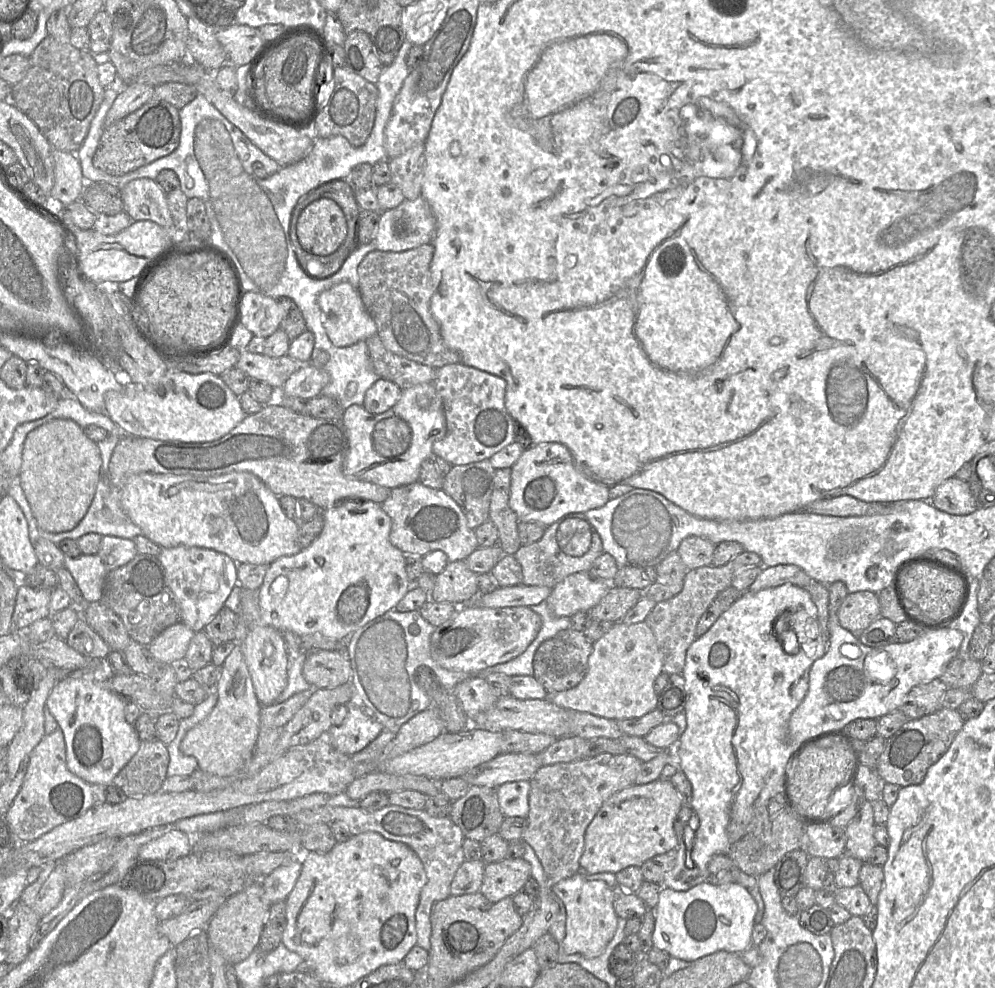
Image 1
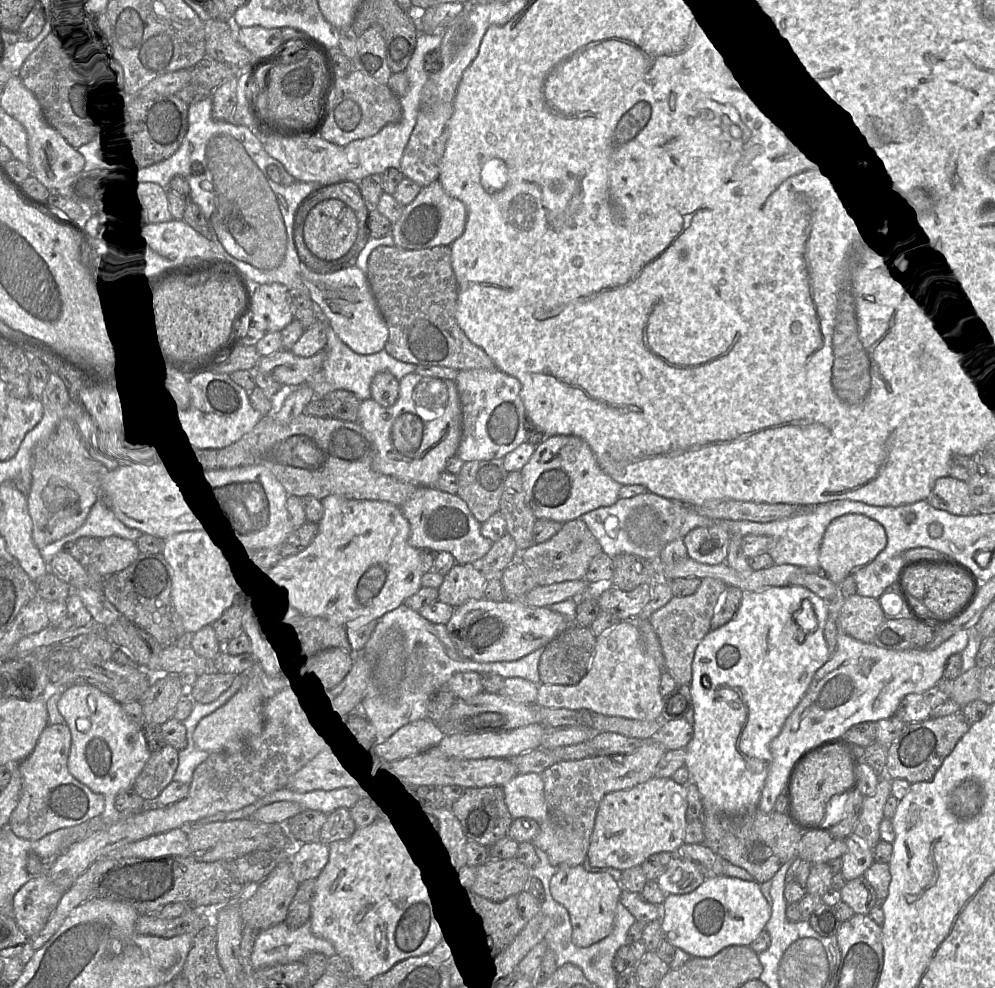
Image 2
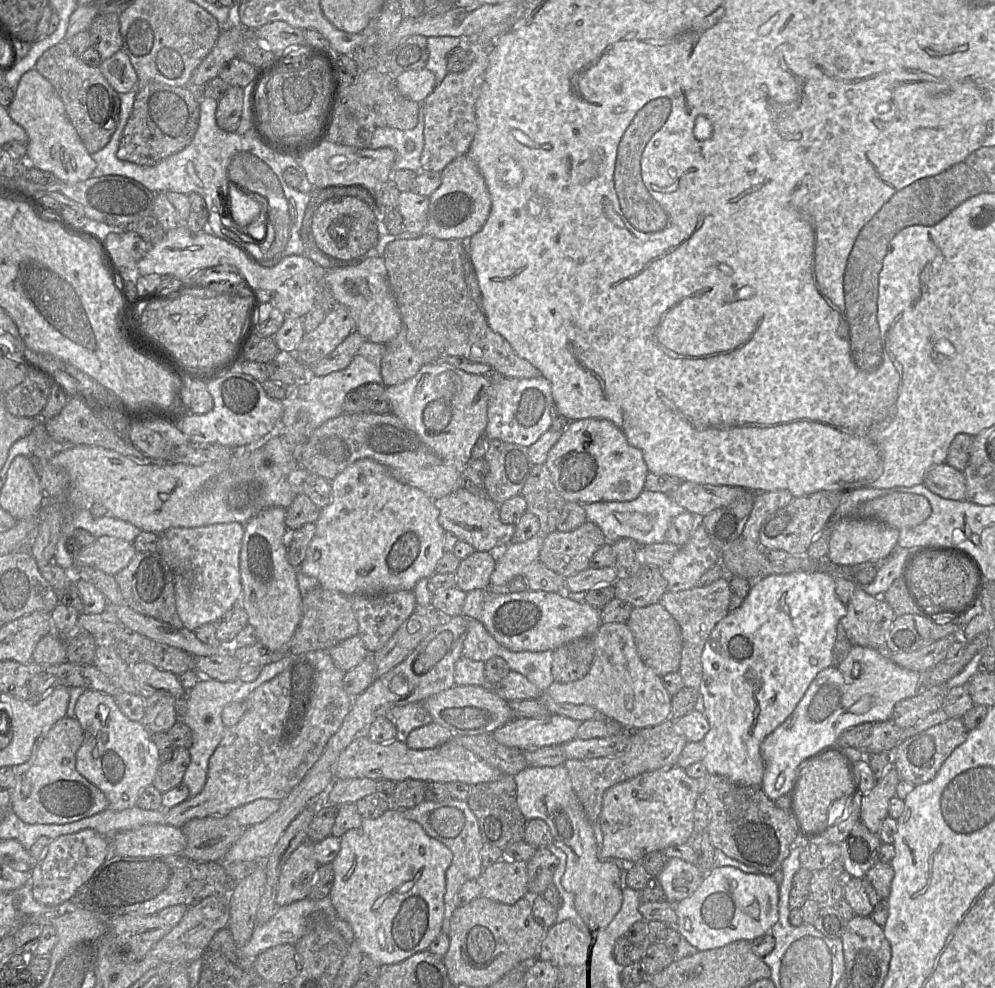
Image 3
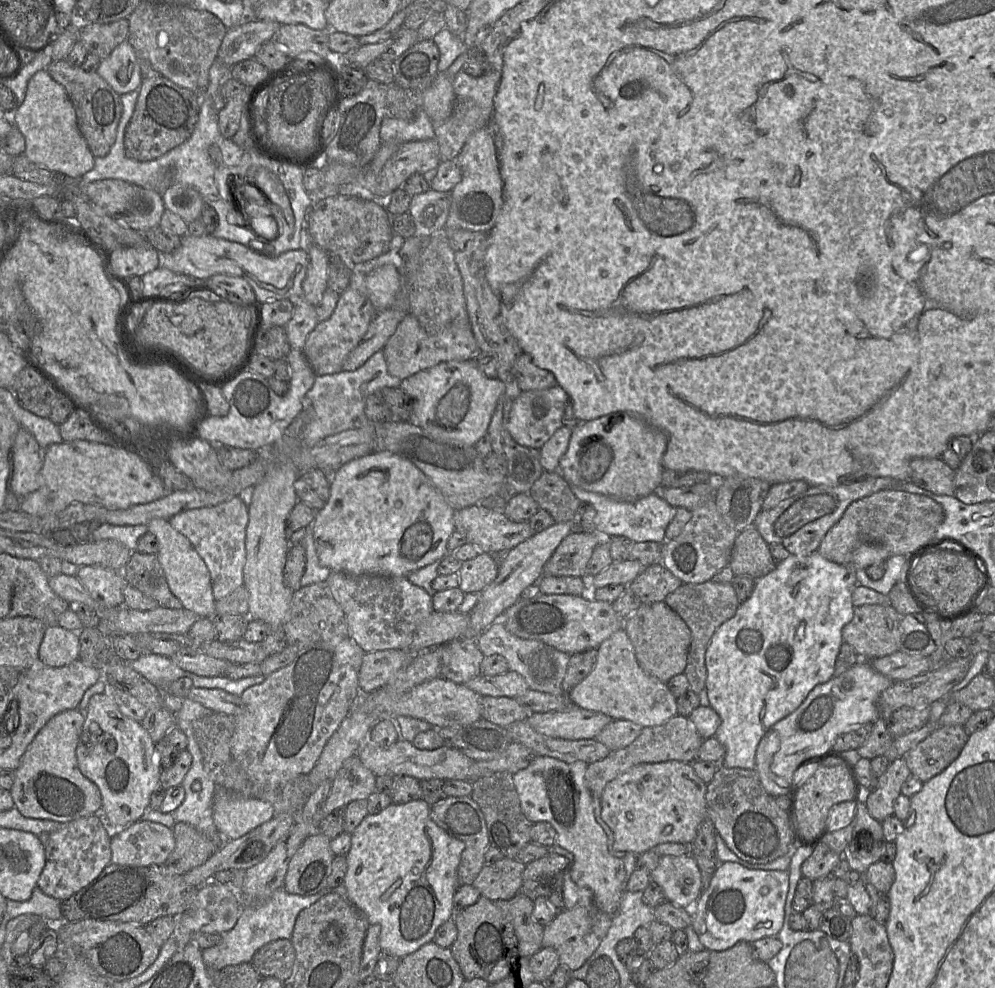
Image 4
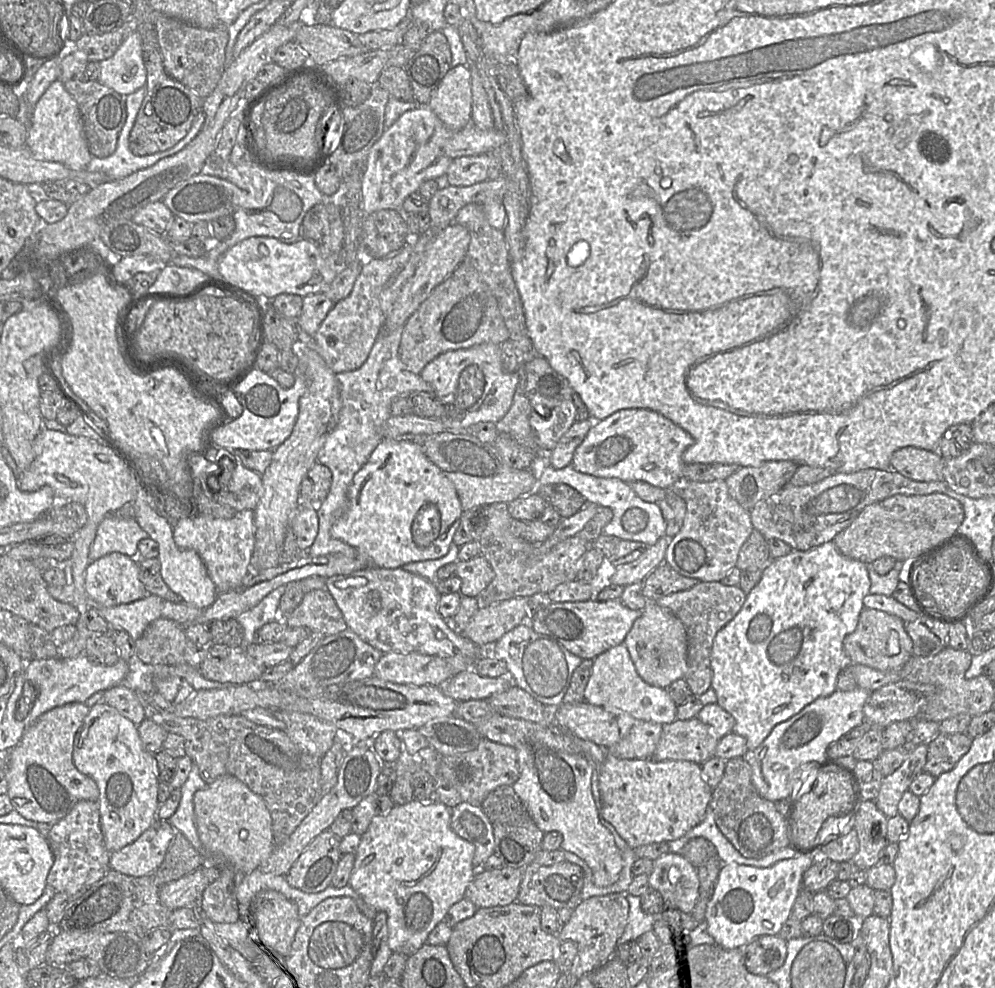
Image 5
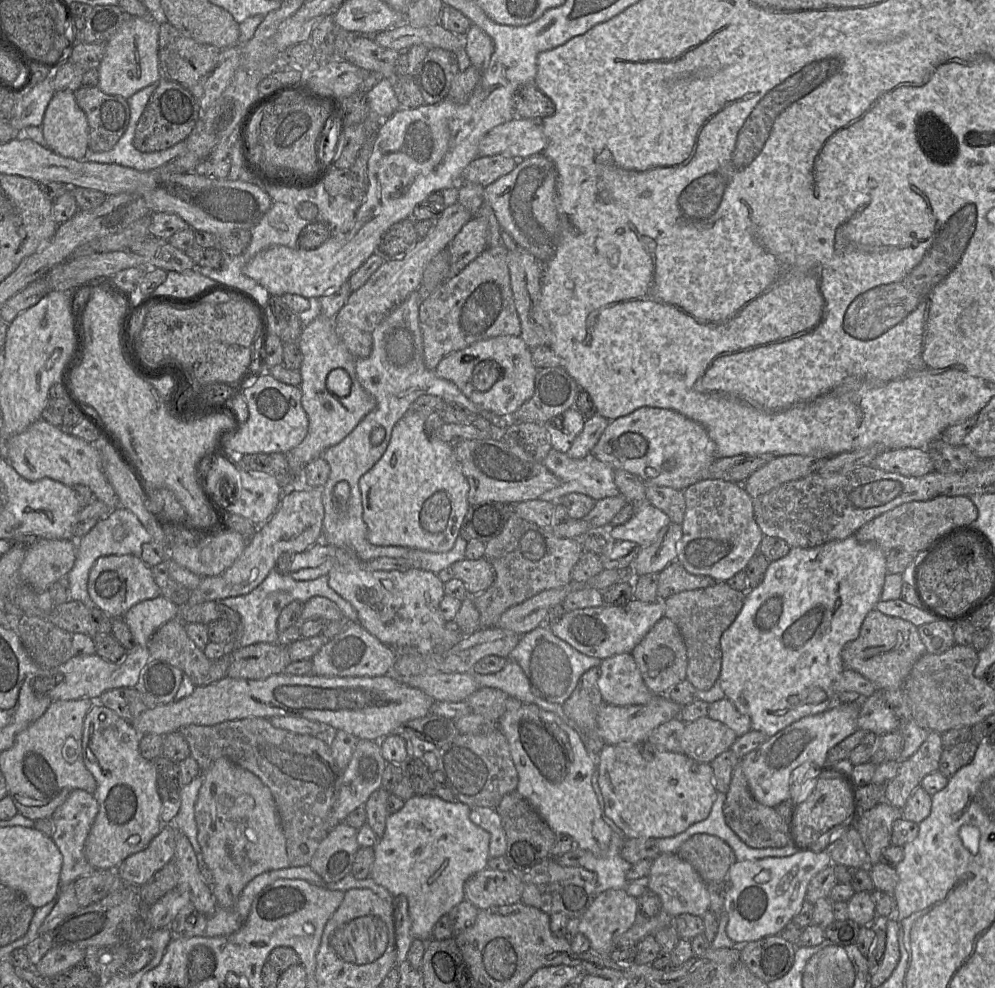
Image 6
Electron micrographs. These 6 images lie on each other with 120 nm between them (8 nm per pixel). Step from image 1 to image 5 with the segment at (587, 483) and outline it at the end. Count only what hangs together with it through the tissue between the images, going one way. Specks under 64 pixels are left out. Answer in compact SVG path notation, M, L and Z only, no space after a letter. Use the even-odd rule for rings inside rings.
M623 409L592 425L570 465L591 476L617 478L626 483L642 481L669 490L682 483L683 453L693 442L688 432L657 411Z

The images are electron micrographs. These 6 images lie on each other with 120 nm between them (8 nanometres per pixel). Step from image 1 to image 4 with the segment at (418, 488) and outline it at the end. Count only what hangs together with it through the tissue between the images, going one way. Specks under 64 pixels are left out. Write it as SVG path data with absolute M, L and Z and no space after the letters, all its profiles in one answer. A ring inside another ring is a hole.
M480 505L455 510L453 522L455 531L463 533L467 543L493 555L502 555L534 535L527 521L510 521L503 512Z

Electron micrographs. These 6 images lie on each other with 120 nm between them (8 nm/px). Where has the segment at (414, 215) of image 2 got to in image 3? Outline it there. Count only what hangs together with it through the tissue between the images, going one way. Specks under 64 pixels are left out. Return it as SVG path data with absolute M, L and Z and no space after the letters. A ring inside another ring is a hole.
M467 153L455 158L440 175L440 186L429 196L428 221L423 234L441 240L469 240L482 229L490 214L491 197L485 180Z

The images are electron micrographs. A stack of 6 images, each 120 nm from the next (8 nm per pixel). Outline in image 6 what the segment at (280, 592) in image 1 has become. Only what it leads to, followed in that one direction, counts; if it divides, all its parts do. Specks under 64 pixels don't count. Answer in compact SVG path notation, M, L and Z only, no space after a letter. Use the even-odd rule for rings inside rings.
M407 410L406 414L395 424L388 447L382 457L359 479L361 505L363 508L362 517L367 526L366 537L371 544L376 546L401 546L433 553L447 552L454 546L459 536L461 524L470 506L467 501L469 483L463 475L453 444L445 442L437 437L437 431L444 423L445 422L438 413L432 412L430 415L424 415L423 413L408 412Z

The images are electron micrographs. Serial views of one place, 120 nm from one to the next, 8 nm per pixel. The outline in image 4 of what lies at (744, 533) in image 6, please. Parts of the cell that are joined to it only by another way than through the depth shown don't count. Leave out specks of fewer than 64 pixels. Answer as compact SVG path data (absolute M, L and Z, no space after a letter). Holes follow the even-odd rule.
M707 500L692 510L691 519L678 537L665 541L661 564L683 584L710 581L714 575L728 566L739 533L723 519L715 500Z

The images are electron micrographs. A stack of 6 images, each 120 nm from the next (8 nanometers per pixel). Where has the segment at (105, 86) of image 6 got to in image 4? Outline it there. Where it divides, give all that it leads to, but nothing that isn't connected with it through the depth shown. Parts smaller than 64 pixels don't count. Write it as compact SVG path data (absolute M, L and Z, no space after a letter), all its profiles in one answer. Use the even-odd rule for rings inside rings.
M127 39L101 61L97 72L119 95L137 90L142 81L140 60Z

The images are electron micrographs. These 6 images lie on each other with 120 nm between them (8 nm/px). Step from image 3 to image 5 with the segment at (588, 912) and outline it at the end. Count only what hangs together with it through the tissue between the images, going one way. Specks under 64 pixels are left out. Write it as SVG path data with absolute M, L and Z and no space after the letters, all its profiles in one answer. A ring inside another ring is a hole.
M526 741L515 746L518 754L520 776L512 785L514 791L525 805L537 827L544 833L557 831L563 840L561 849L580 857L591 869L593 883L606 887L615 883L622 871L623 861L611 833L600 823L591 789L594 764L582 754L570 754L555 750L539 741Z

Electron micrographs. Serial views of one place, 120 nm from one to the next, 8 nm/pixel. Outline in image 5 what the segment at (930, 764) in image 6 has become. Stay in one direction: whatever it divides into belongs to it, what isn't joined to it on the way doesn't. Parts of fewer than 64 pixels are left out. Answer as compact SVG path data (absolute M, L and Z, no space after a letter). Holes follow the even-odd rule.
M927 743L917 745L895 772L883 778L875 803L888 818L899 814L898 805L903 794L909 790L914 779L924 772L927 752Z

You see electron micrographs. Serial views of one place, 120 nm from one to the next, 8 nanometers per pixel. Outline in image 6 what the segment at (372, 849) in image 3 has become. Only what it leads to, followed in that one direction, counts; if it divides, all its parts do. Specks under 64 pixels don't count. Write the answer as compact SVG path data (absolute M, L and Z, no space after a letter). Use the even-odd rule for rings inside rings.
M435 795L429 796L412 796L405 801L404 806L394 814L387 817L386 826L383 836L377 841L374 849L374 863L369 878L385 888L393 897L399 895L405 896L408 900L408 912L411 919L411 934L414 939L428 942L431 939L432 930L437 921L447 915L456 905L465 899L464 884L475 873L487 868L489 856L490 834L481 827L474 824L470 819L471 807L462 802L447 802Z

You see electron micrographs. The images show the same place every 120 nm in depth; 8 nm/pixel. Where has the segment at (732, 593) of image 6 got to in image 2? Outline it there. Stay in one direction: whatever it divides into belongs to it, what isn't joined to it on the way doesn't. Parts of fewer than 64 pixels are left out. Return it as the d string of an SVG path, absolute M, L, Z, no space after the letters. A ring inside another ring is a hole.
M705 577L697 591L688 596L674 596L667 604L649 618L656 631L665 657L665 669L677 684L690 684L692 663L698 645L711 632L711 622L715 608L727 590L727 585L718 579Z

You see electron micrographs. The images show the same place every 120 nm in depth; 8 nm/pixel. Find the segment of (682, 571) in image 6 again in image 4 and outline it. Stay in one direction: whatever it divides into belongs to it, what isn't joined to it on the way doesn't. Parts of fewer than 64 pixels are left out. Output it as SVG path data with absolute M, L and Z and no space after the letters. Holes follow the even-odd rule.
M661 563L650 565L627 586L642 604L664 601L683 582L675 577Z

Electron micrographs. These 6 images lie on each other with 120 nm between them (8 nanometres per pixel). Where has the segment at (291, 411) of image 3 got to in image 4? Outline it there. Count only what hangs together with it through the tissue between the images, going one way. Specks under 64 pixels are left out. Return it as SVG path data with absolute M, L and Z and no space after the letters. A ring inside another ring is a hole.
M383 350L374 353L356 370L315 375L315 382L303 399L303 410L309 414L309 421L301 433L302 445L311 448L327 436L360 425L365 421L367 397L384 387L399 388L401 382L401 379L389 374Z

